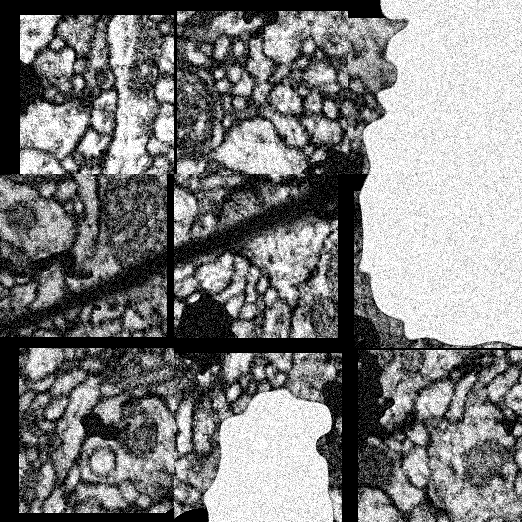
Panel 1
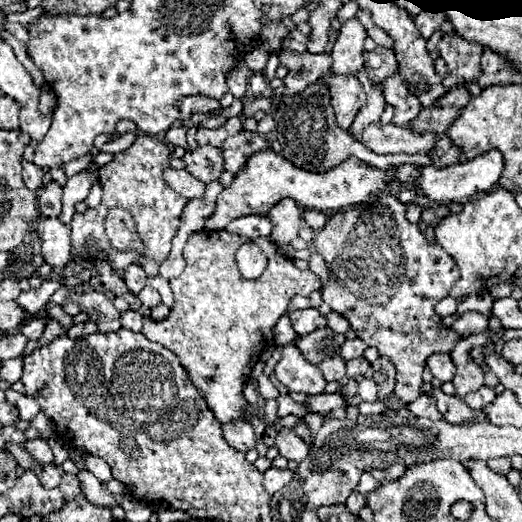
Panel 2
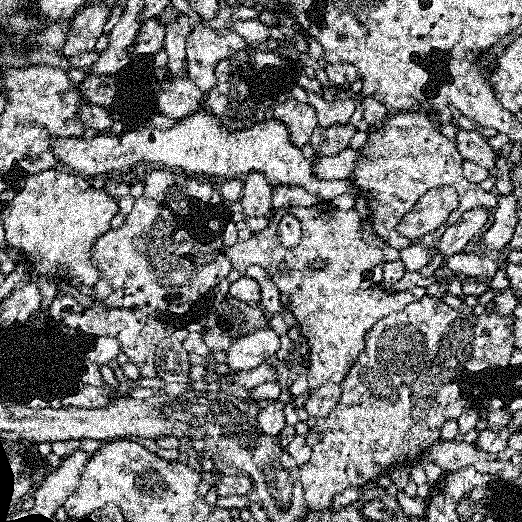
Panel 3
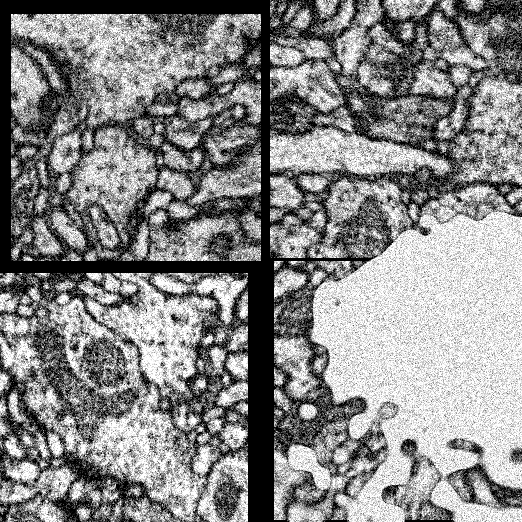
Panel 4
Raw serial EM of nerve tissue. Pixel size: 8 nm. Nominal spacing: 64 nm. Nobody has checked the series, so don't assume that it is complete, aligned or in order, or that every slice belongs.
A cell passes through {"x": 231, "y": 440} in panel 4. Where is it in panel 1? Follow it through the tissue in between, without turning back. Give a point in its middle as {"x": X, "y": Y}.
{"x": 239, "y": 359}

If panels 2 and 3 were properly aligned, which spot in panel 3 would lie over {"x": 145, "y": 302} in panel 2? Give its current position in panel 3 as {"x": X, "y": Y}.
{"x": 403, "y": 274}

